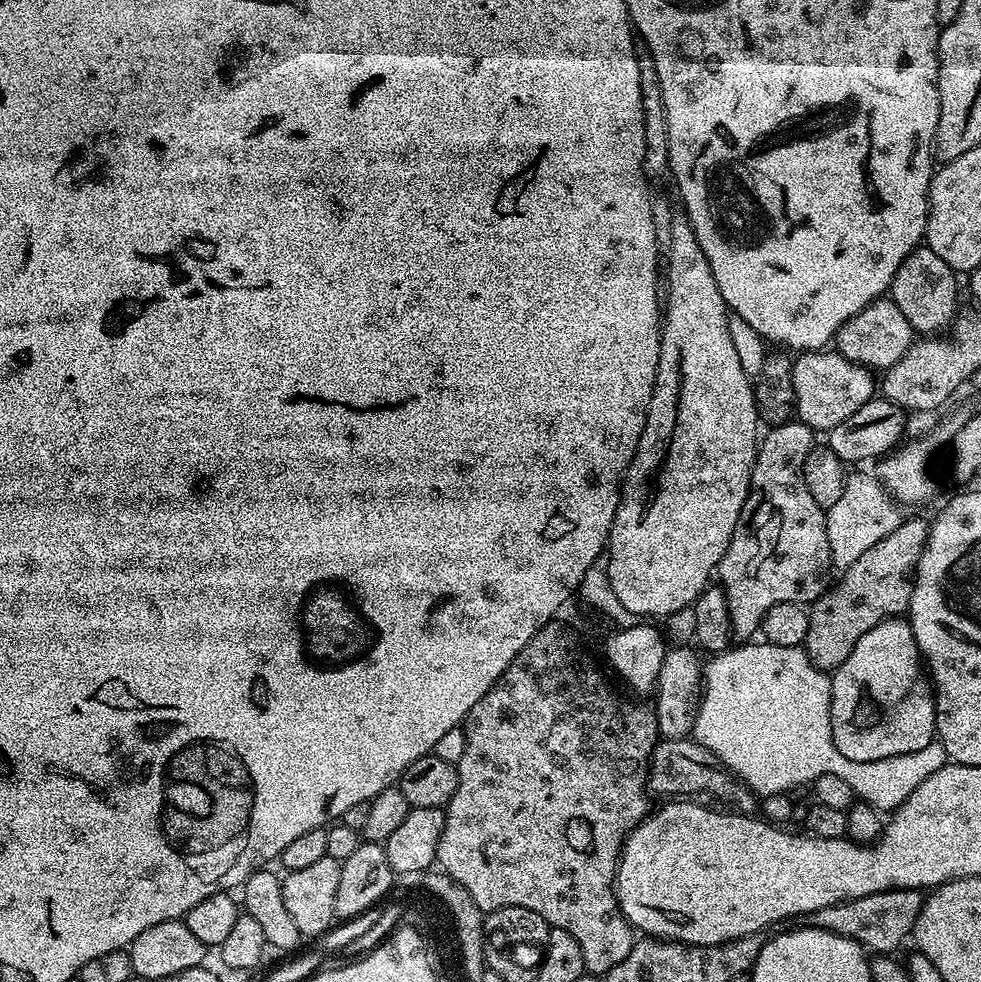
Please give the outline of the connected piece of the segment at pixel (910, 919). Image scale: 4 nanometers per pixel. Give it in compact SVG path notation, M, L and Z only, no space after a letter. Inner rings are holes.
M891 888L888 892L875 892L846 900L843 904L831 904L829 908L811 913L810 920L815 927L825 928L827 932L839 936L848 936L863 944L865 949L872 951L873 948L873 953L892 954L907 936L909 939L923 904L924 896L917 889Z

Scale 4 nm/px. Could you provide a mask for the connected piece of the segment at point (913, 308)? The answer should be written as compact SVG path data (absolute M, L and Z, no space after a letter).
M918 246L898 266L892 279L890 299L896 303L898 310L906 314L913 333L936 334L939 328L947 329L958 315L956 309L957 273L934 250L927 246Z

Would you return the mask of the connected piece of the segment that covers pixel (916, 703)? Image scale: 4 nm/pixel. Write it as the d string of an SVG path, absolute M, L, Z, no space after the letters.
M889 618L878 622L878 626L874 626L874 630L866 630L866 634L862 634L862 638L858 638L854 650L850 650L846 662L842 662L831 673L830 679L832 682L832 705L830 706L832 737L834 738L834 746L838 746L838 750L842 754L846 754L846 758L850 758L854 762L874 762L875 760L894 758L902 754L914 754L934 742L934 737L936 736L936 701L934 699L934 689L929 677L926 675L926 668L922 663L920 655L920 647L916 644L916 639L912 633L912 625L908 623L907 619Z

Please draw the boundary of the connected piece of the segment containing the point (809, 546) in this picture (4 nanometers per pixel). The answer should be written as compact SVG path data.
M787 422L767 429L756 450L756 464L752 467L752 481L742 514L734 526L728 548L722 554L715 575L720 576L719 587L724 591L728 613L732 623L732 634L737 641L753 639L752 631L759 629L766 610L778 606L778 602L794 602L807 605L826 590L824 575L833 567L830 542L826 538L826 512L814 502L804 481L804 462L814 447L813 429L799 422Z

